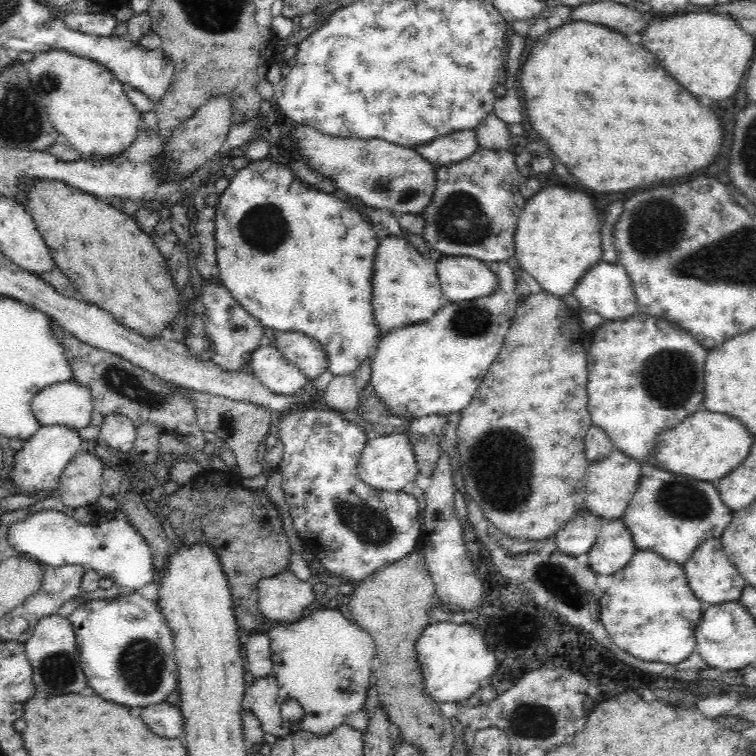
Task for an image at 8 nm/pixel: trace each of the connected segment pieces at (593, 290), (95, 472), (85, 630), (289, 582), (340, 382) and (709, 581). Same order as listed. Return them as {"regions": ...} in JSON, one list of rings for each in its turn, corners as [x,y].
{"regions":[[[[601,260],[595,264],[578,281],[573,295],[582,309],[600,314],[606,321],[623,321],[640,312],[632,281],[627,270],[618,262],[609,263]]],[[[81,452],[64,467],[58,489],[63,504],[70,508],[90,506],[101,495],[106,462],[93,453]]],[[[137,592],[112,599],[90,599],[77,608],[68,620],[76,633],[77,649],[88,686],[92,686],[100,698],[128,708],[146,708],[150,704],[164,704],[172,692],[178,691],[173,634],[156,600],[146,599]]],[[[289,567],[278,572],[276,576],[262,579],[258,585],[258,604],[260,612],[268,621],[294,622],[300,620],[306,613],[306,606],[312,604],[316,593],[312,588],[312,581],[300,580]]],[[[352,374],[334,377],[324,390],[324,400],[326,400],[328,407],[336,412],[344,412],[351,417],[358,408],[359,387],[357,384]]],[[[713,536],[705,538],[698,547],[694,548],[692,556],[683,564],[683,569],[689,587],[700,602],[716,605],[737,601],[742,588],[746,586],[729,556],[725,554],[722,538],[713,538]]]]}

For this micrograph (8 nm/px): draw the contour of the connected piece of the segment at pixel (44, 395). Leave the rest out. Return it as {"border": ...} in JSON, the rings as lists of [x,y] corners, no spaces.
{"border":[[[74,380],[50,384],[34,395],[31,408],[41,426],[48,427],[58,424],[74,431],[80,431],[81,428],[86,428],[92,423],[93,396],[87,386],[82,386]]]}

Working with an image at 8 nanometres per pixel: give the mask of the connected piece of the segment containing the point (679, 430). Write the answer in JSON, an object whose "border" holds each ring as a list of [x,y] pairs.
{"border":[[[696,412],[682,424],[664,431],[658,437],[650,463],[674,475],[692,476],[696,480],[716,484],[736,468],[740,468],[753,444],[754,438],[746,430],[746,426],[734,420],[734,417],[716,412]]]}

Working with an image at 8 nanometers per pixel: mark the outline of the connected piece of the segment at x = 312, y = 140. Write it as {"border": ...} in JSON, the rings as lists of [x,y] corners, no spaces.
{"border":[[[297,125],[290,132],[290,139],[296,142],[298,152],[306,158],[306,162],[320,174],[330,176],[336,186],[348,196],[348,198],[356,198],[358,202],[366,206],[372,206],[376,209],[386,209],[391,214],[404,215],[424,214],[426,205],[432,200],[437,185],[436,165],[426,160],[421,154],[418,154],[410,147],[401,147],[382,139],[350,139],[342,137],[332,137],[324,135],[318,130],[304,125]]]}

